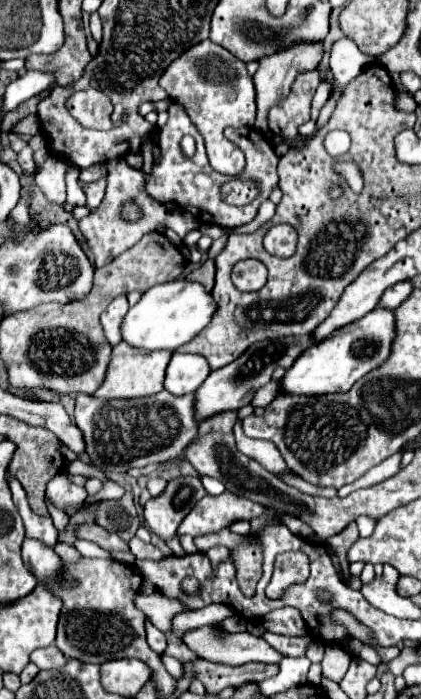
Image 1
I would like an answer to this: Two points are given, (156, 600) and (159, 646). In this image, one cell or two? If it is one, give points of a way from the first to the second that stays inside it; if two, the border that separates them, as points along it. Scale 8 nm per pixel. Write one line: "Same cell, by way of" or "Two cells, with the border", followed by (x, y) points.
Two cells, with the border (146, 618), (149, 618), (153, 622), (153, 625), (159, 628), (159, 631), (162, 631), (164, 634), (166, 634)

